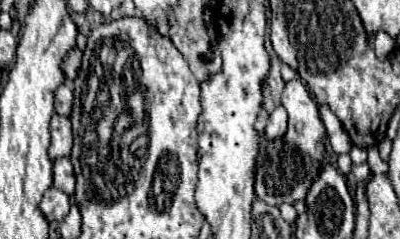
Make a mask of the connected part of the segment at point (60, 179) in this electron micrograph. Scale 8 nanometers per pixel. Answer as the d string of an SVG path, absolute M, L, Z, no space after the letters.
M57 158L53 162L53 186L65 190L65 194L75 194L75 172L69 158Z

